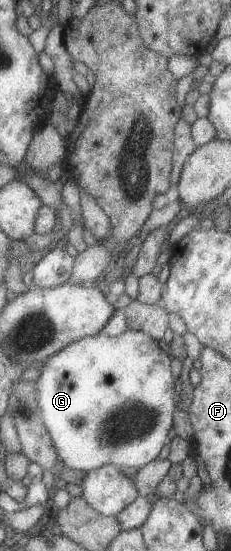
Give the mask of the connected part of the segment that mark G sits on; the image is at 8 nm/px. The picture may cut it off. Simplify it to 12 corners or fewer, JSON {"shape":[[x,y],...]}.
{"shape":[[102,331],[44,362],[65,467],[138,468],[173,428],[169,353]]}

